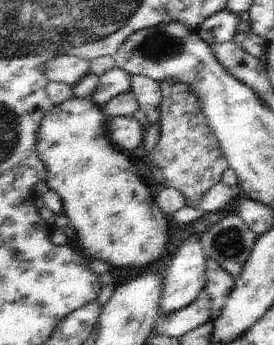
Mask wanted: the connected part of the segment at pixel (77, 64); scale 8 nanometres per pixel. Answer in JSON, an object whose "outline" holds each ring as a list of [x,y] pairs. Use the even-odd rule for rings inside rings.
{"outline":[[[79,55],[59,57],[47,64],[47,75],[51,82],[57,81],[78,87],[91,74],[93,60]]]}

